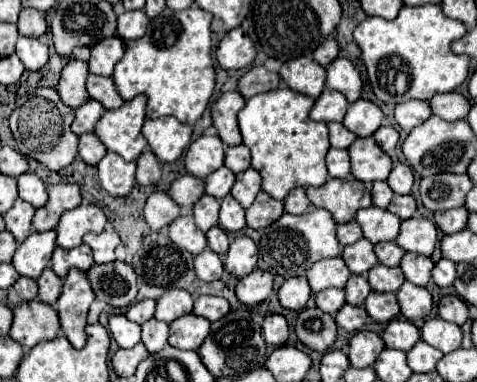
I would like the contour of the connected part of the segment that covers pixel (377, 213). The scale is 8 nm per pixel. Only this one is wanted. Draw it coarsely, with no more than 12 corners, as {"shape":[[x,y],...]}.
{"shape":[[375,205],[355,221],[371,243],[393,241],[401,219]]}

